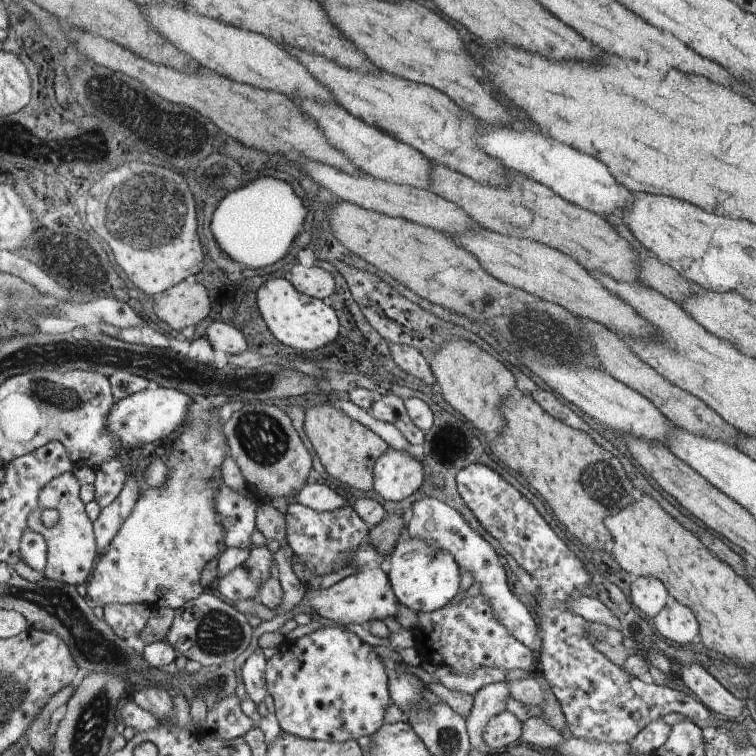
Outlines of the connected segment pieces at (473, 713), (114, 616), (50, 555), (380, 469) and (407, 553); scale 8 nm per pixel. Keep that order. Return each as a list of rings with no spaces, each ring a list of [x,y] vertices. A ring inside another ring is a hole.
[[[506,681],[489,684],[473,696],[472,708],[466,717],[471,750],[478,750],[485,755],[491,750],[482,740],[482,731],[492,717],[506,710],[506,702],[510,697]]]
[[[106,604],[103,606],[104,620],[119,634],[120,638],[139,636],[150,622],[150,610],[146,604]]]
[[[71,472],[57,476],[46,482],[39,492],[39,505],[28,516],[28,529],[37,532],[46,540],[47,562],[45,577],[55,581],[77,585],[82,588],[90,579],[91,572],[98,561],[98,542],[95,540],[94,523],[86,514],[84,502],[80,499],[79,480]],[[44,510],[58,510],[59,520],[56,526],[46,528],[42,523]]]
[[[392,448],[375,463],[373,489],[384,500],[404,500],[422,487],[426,477],[423,462],[410,452]]]
[[[406,529],[394,545],[386,565],[391,587],[403,605],[414,612],[431,613],[446,607],[460,590],[460,569],[455,557],[449,552],[440,552],[432,543],[407,536]]]

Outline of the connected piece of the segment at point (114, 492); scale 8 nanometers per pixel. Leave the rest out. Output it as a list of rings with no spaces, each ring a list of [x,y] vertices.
[[[116,458],[95,469],[95,498],[100,508],[115,502],[126,486],[127,474],[120,460]]]

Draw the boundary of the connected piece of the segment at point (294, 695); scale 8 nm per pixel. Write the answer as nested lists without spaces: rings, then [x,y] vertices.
[[[342,625],[340,626],[323,626],[318,628],[312,634],[308,634],[296,640],[290,640],[282,642],[278,647],[278,652],[267,660],[264,676],[266,678],[266,686],[268,695],[270,698],[269,706],[274,710],[276,718],[279,722],[281,730],[288,732],[288,734],[294,734],[300,738],[306,738],[306,740],[322,740],[329,742],[346,742],[346,740],[358,740],[363,737],[373,736],[375,732],[382,727],[382,720],[384,720],[384,710],[386,706],[390,706],[391,694],[388,694],[388,676],[384,670],[384,664],[380,662],[378,654],[372,650],[370,644],[362,641],[354,632],[350,630],[344,630]]]

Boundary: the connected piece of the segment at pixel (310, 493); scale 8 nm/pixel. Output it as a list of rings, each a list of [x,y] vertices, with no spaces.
[[[327,483],[304,485],[298,494],[295,494],[298,503],[315,510],[316,512],[334,512],[345,505],[345,499],[330,488]]]

